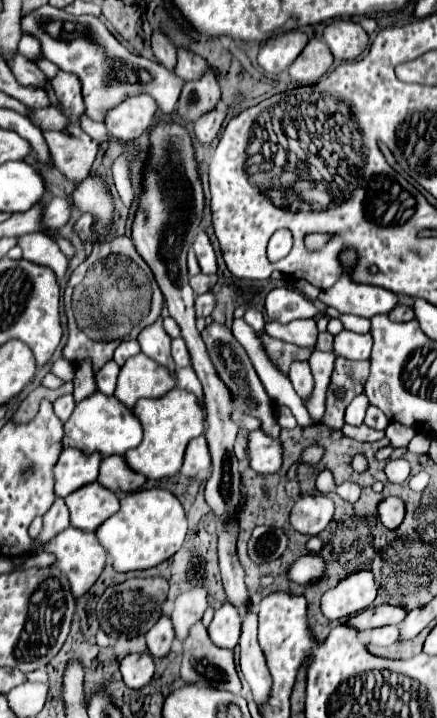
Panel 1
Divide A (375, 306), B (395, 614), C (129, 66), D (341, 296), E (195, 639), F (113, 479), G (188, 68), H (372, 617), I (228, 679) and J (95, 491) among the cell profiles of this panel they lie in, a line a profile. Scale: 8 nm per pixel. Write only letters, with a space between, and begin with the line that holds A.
A D
B H
C
E I
F
G
J

